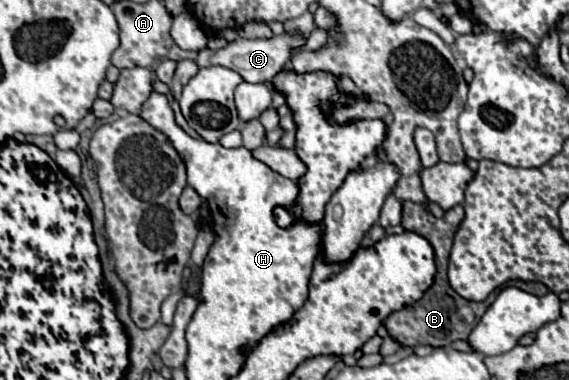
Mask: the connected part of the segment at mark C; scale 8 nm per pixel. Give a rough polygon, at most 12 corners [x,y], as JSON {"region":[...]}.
{"region":[[303,37],[237,39],[201,49],[199,67],[221,65],[247,83],[267,83]]}

